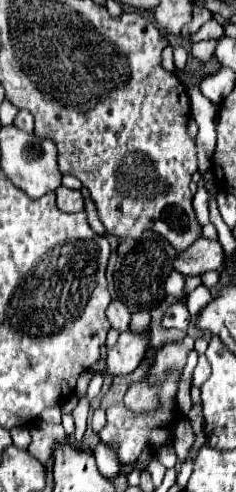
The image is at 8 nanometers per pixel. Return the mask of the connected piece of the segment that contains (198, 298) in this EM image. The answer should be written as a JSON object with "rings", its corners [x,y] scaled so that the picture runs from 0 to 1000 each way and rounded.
{"rings":[[[843,579],[835,587],[818,587],[818,591],[792,600],[792,624],[801,624],[801,636],[826,644],[826,640],[852,632],[852,624],[869,624],[886,612],[894,612],[886,587],[860,583],[860,579]]]}

